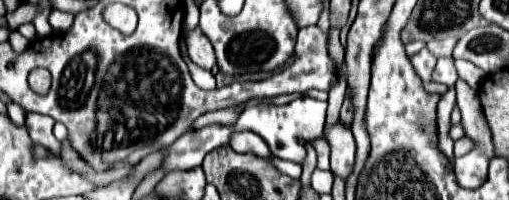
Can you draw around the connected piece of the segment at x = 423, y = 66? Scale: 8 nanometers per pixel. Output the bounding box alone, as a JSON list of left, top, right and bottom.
[411,47,437,81]

